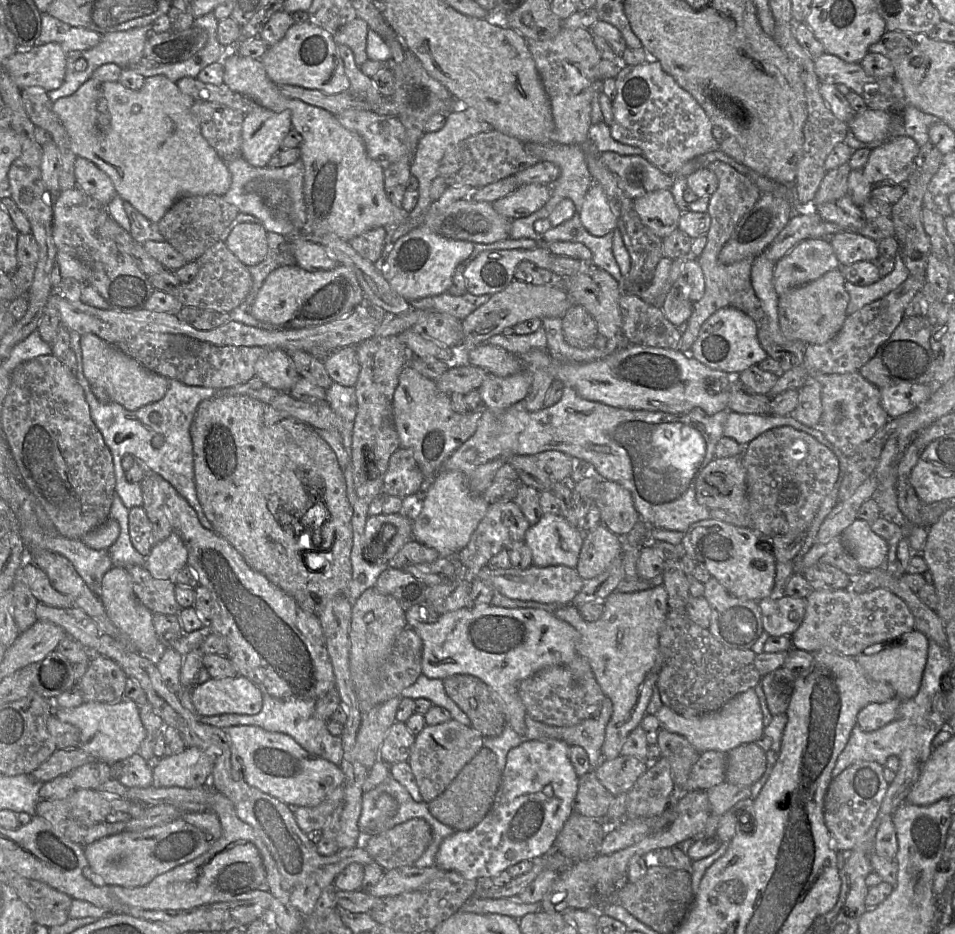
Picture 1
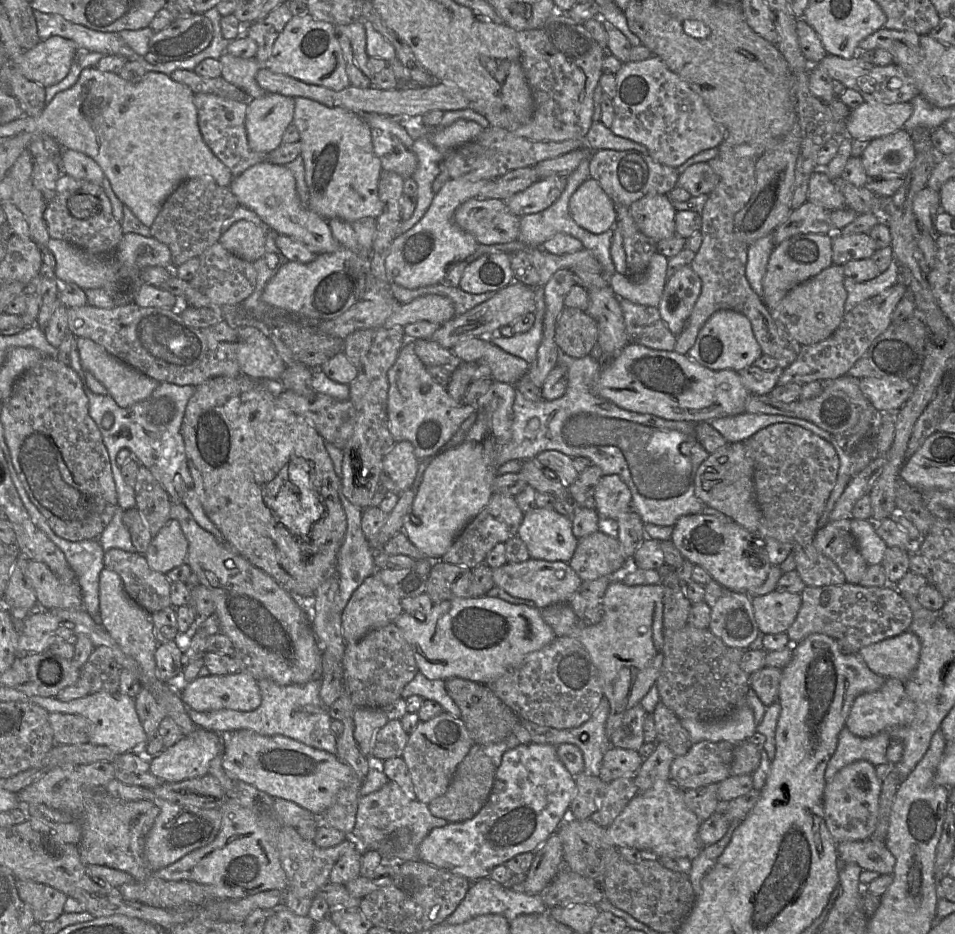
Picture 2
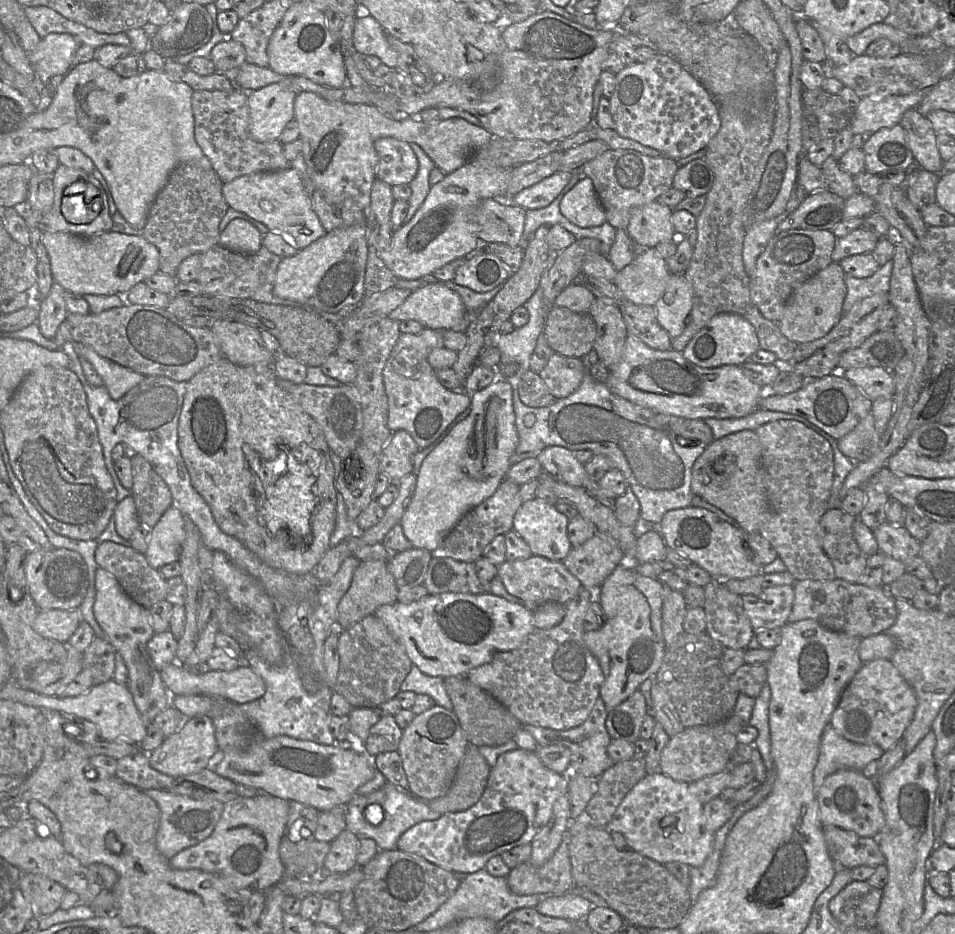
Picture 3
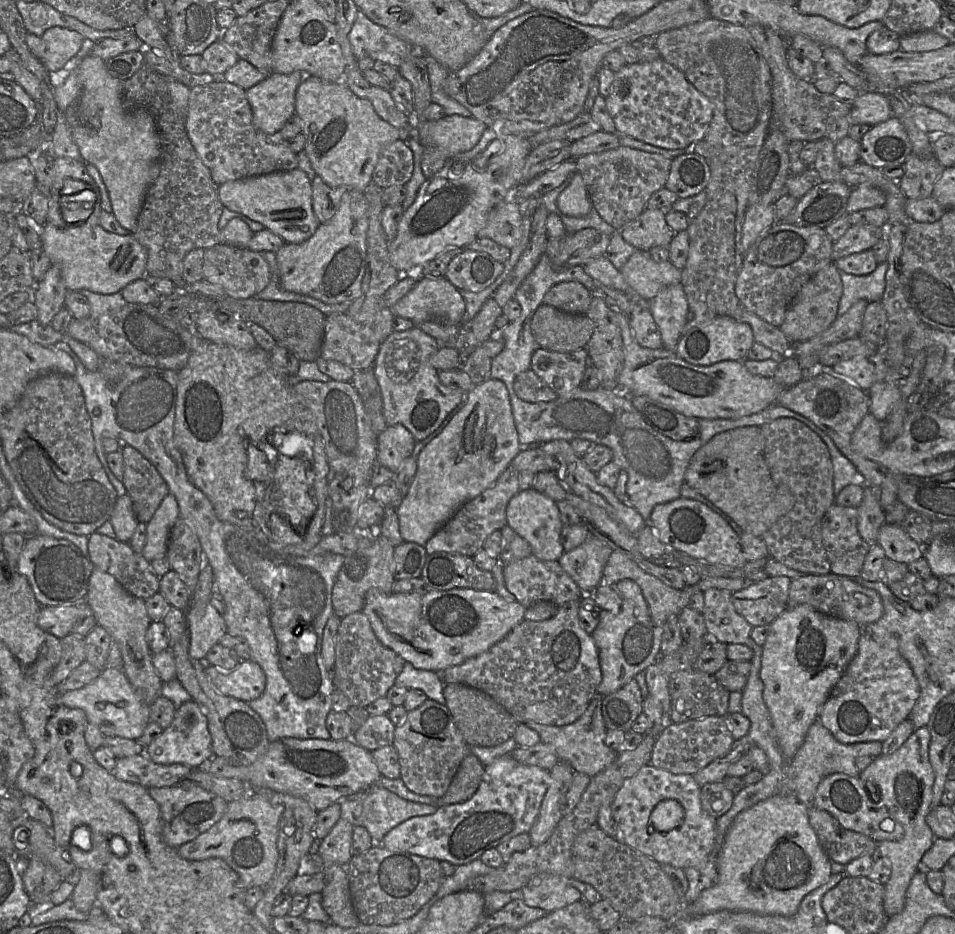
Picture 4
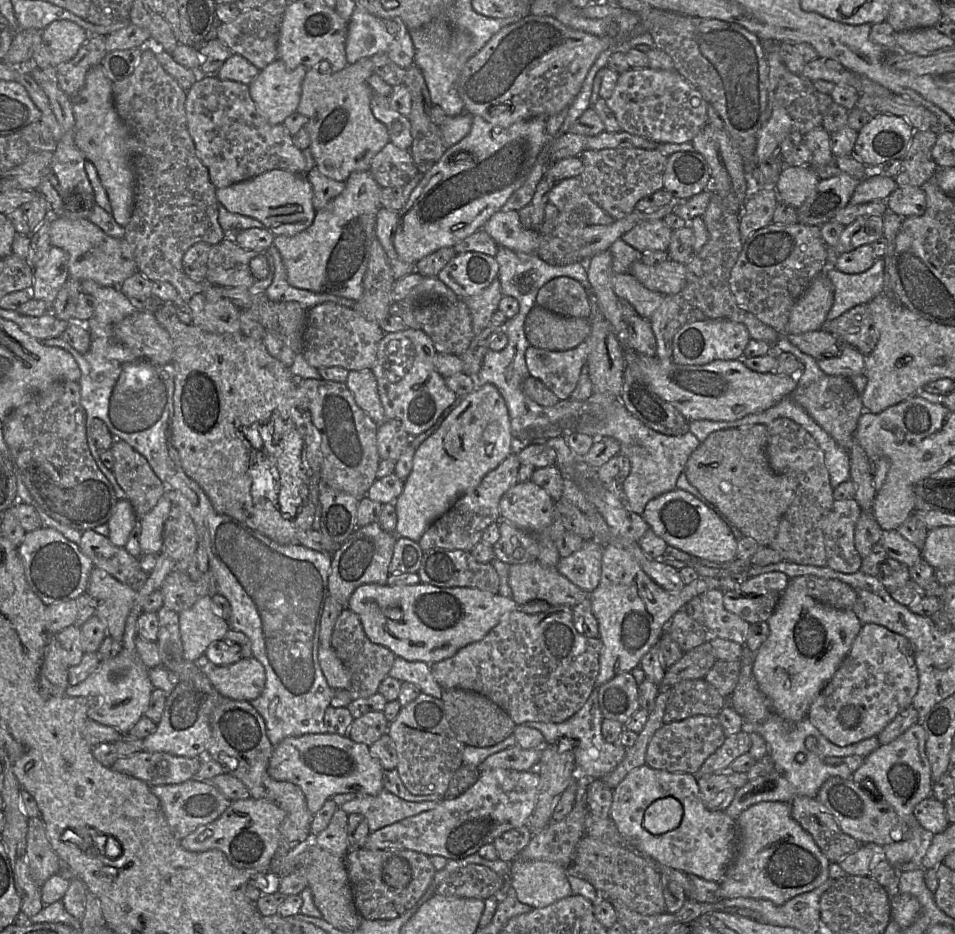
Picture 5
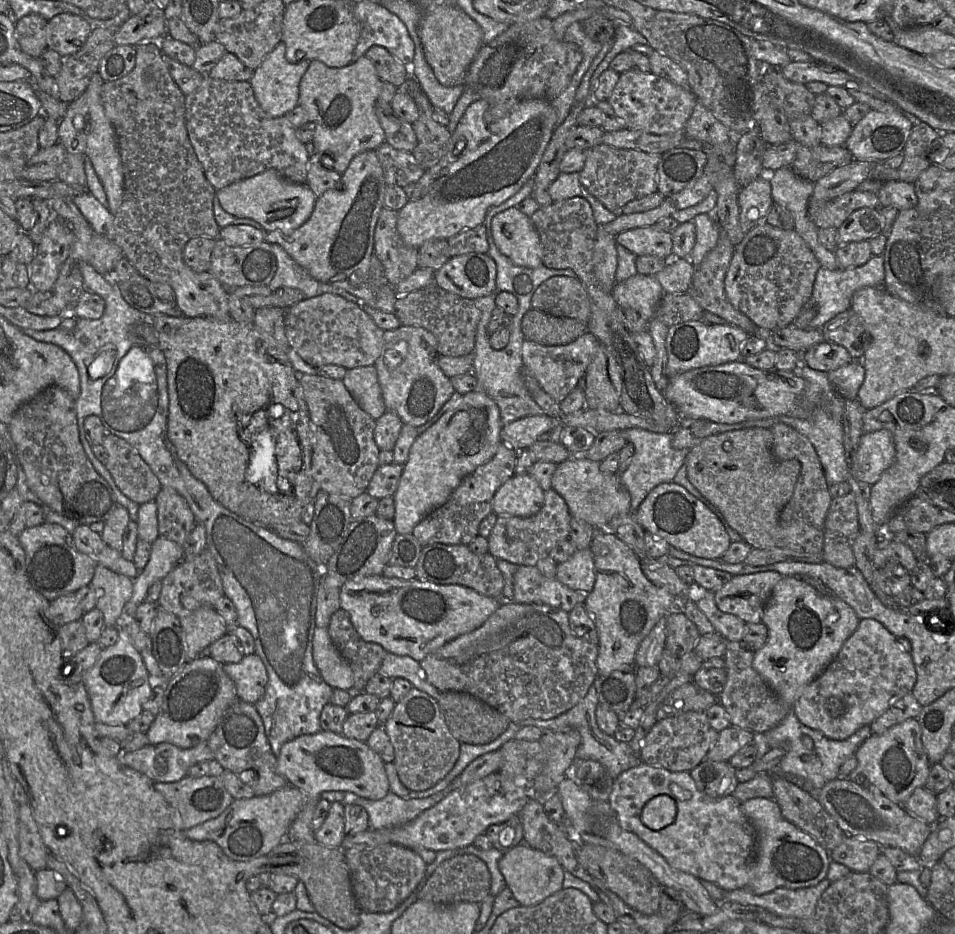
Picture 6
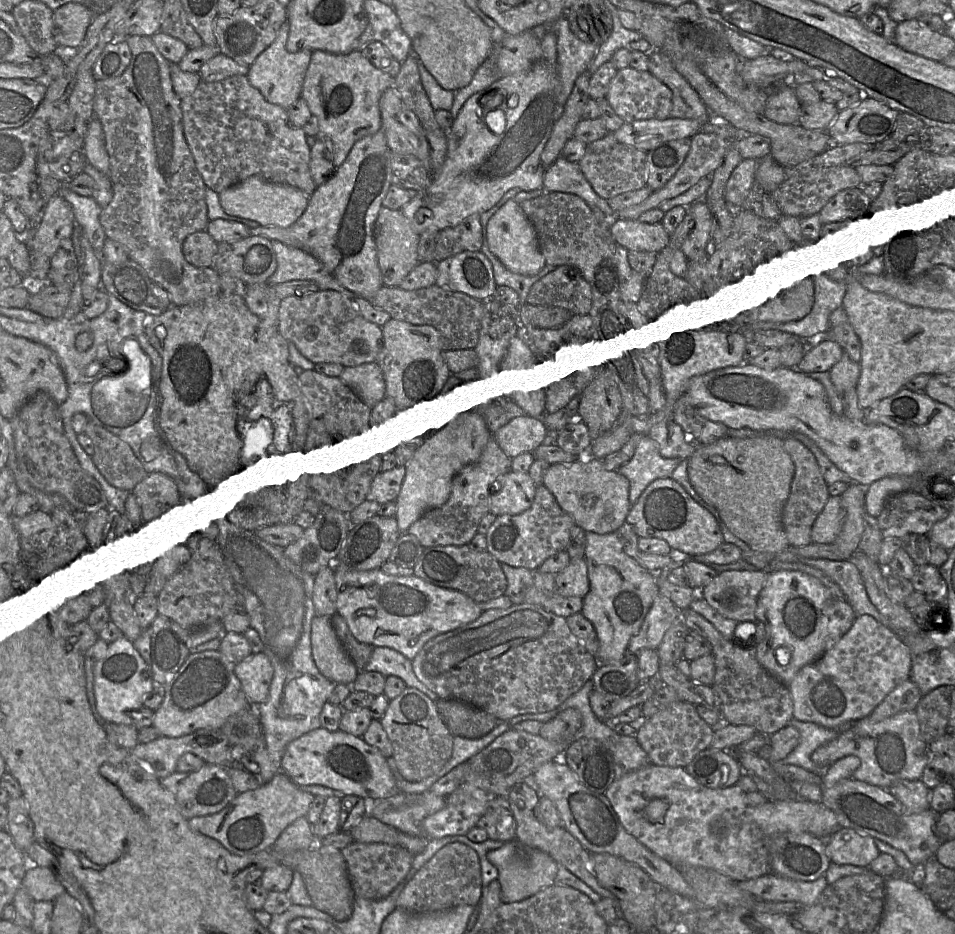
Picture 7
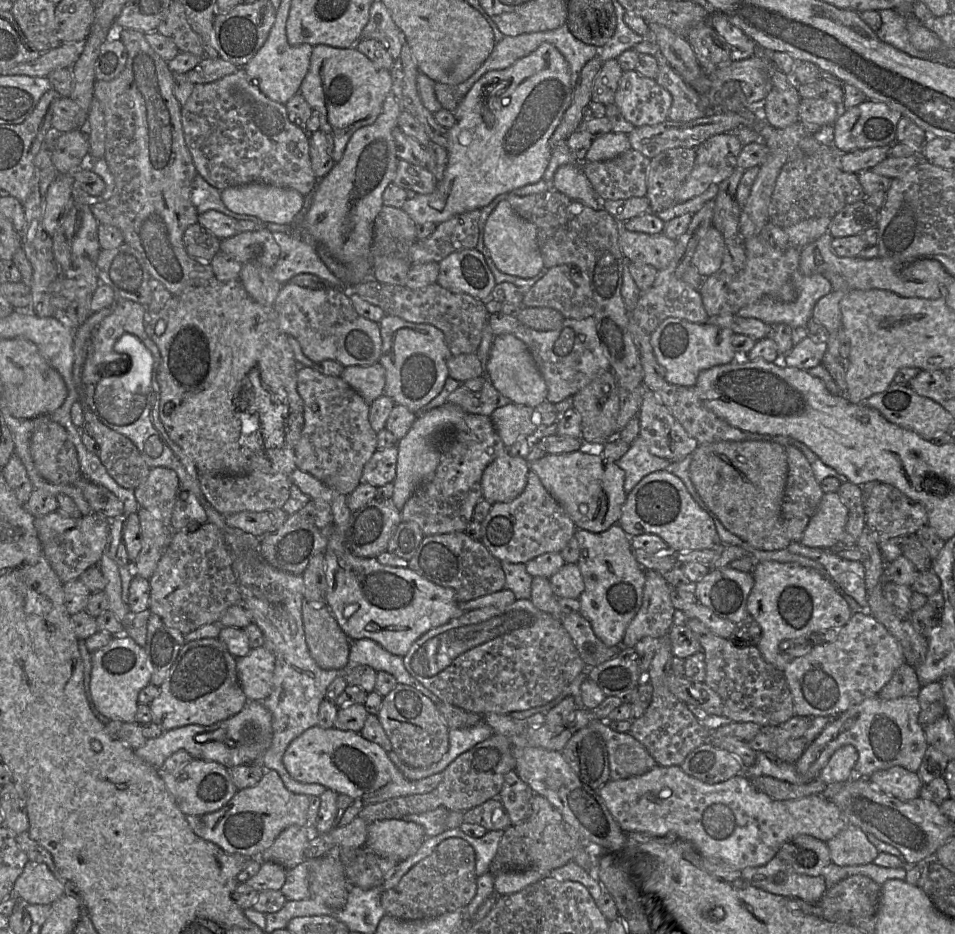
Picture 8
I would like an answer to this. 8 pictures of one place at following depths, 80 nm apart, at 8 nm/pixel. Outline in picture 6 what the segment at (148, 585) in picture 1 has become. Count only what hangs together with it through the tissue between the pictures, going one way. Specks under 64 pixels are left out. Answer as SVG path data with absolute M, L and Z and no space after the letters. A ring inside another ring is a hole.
M78 525L72 537L77 550L91 557L99 565L132 580L139 574L133 561L124 559L121 552L108 546L100 534L93 531L89 525Z

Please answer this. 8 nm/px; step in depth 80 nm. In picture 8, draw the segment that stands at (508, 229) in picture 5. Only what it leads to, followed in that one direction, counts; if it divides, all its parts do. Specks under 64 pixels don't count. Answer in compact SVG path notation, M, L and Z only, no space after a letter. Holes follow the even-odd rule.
M507 200L499 202L489 215L484 229L484 244L496 267L505 274L532 278L544 268L536 226L518 216Z

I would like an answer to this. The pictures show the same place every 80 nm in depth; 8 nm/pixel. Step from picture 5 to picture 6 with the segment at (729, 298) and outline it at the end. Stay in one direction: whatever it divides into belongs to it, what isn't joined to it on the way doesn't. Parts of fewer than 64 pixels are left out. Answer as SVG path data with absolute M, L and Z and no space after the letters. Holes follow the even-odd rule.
M719 228L719 239L717 245L704 257L700 264L693 267L694 271L688 293L704 311L708 311L723 318L727 323L742 328L750 335L757 334L757 326L749 317L738 311L729 302L725 293L724 279L735 248L736 247L731 243L726 232Z

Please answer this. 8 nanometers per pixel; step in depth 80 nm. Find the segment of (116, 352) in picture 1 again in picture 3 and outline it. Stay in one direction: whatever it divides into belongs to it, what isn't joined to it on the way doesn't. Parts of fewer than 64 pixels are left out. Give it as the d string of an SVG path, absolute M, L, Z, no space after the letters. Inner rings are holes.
M75 344L79 356L87 359L100 375L111 398L120 399L143 380L143 374L102 357L89 346Z

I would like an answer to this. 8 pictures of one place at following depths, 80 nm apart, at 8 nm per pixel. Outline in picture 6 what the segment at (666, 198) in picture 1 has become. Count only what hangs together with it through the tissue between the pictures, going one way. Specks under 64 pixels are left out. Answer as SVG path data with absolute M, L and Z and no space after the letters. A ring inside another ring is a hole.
M654 225L621 232L616 236L616 242L637 257L648 255L669 260L674 258L671 233Z

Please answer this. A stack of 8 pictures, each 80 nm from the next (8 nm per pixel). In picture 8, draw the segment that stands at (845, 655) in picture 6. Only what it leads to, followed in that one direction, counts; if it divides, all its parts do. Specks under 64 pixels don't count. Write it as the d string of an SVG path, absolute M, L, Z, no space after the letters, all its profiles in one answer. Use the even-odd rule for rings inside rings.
M867 611L853 613L833 641L821 642L783 670L794 704L794 714L835 718L867 698L878 696L894 672L905 663L894 636Z

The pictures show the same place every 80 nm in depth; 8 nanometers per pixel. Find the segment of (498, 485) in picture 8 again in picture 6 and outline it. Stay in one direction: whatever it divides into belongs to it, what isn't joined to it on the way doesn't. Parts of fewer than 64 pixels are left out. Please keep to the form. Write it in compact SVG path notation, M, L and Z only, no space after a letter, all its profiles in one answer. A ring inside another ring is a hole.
M529 473L515 474L496 491L492 508L497 515L528 517L543 506L544 490Z

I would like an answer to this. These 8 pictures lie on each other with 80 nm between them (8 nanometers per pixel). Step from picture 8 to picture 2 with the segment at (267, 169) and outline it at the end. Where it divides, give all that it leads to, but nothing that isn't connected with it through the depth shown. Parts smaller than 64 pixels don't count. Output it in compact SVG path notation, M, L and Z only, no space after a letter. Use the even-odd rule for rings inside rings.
M208 93L194 94L194 104L203 140L214 155L229 168L234 177L258 163L267 162L269 153L253 151L248 145L245 128L248 104Z

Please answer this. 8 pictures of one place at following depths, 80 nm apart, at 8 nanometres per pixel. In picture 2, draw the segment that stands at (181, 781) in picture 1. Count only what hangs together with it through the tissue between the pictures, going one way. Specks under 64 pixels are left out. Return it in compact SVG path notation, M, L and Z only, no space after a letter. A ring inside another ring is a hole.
M201 727L150 759L151 773L165 783L199 778L209 773L210 762L223 751L221 734Z

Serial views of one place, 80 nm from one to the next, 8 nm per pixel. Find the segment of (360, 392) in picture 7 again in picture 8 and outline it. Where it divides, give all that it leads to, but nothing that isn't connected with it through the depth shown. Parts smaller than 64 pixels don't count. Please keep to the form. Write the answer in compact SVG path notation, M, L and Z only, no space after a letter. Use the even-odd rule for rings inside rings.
M379 362L371 366L344 367L340 377L357 391L369 405L384 394L386 371Z

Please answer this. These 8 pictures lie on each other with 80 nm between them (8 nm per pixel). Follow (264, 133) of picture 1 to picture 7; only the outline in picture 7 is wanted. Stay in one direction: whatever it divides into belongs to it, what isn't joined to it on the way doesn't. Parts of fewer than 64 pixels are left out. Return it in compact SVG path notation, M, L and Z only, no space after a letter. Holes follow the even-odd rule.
M287 20L280 27L274 42L255 59L247 73L250 84L258 89L268 102L286 110L301 97L304 77L313 52L308 49L289 52L286 49L288 34L289 21Z

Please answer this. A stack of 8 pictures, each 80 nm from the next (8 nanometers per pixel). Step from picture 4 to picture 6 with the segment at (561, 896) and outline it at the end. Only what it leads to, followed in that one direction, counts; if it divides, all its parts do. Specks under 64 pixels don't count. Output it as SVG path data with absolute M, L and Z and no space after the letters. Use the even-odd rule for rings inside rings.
M524 842L505 852L499 860L499 869L514 898L522 906L535 906L563 887L564 869L558 860L534 849Z

